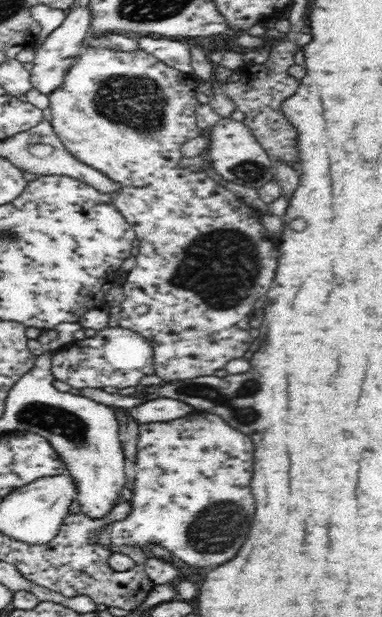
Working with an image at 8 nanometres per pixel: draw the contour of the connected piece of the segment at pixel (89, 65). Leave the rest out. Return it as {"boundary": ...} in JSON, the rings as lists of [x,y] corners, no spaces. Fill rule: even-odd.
{"boundary":[[[86,47],[85,52],[74,60],[63,80],[64,82],[48,95],[48,99],[50,99],[48,108],[50,108],[50,112],[52,113],[50,123],[53,126],[54,132],[73,157],[76,157],[80,162],[84,162],[84,165],[107,175],[108,178],[120,183],[121,186],[148,186],[154,180],[165,176],[170,170],[177,168],[178,162],[182,160],[180,146],[188,142],[188,140],[204,133],[196,125],[196,108],[200,104],[195,98],[197,93],[195,80],[190,75],[188,76],[188,74],[166,65],[166,63],[160,61],[154,54],[150,54],[140,48],[134,51],[122,51],[113,50],[108,47]]]}

